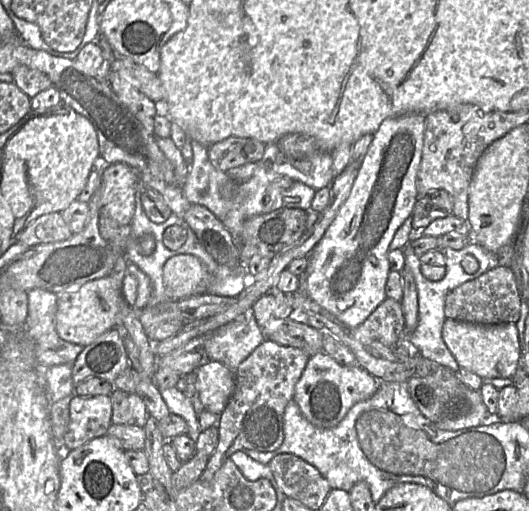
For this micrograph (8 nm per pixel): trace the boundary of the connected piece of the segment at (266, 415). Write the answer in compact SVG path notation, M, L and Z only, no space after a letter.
M267 339L234 370L235 388L218 418L218 443L201 476L209 482L227 459L236 451L277 450L284 439L284 411L293 401L295 386L310 356L299 348L284 346Z

